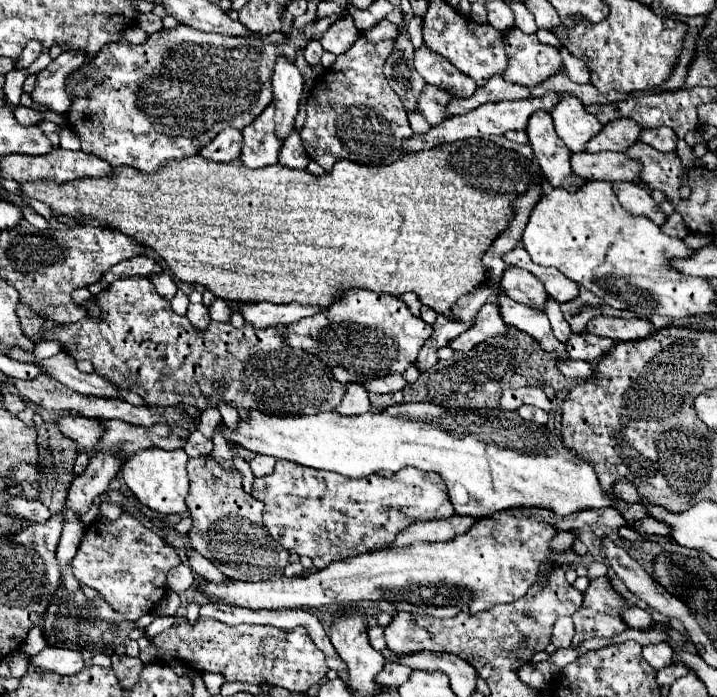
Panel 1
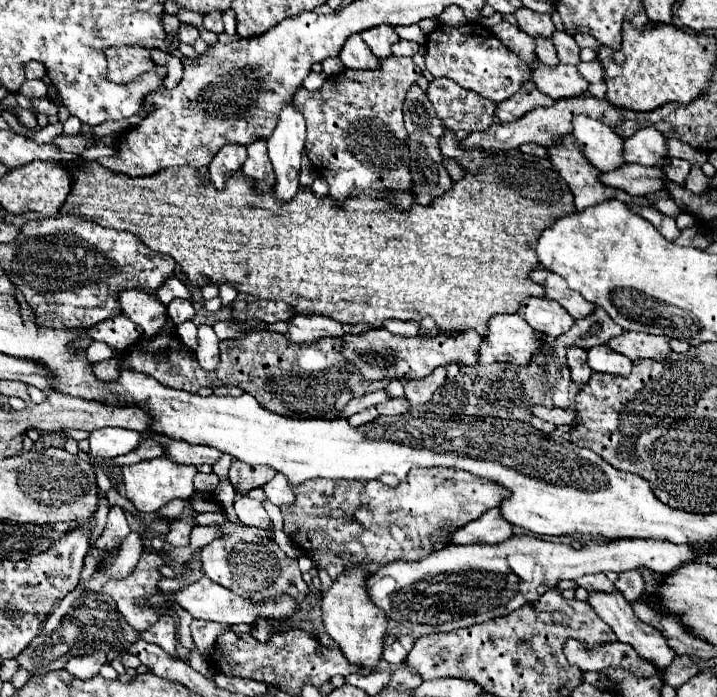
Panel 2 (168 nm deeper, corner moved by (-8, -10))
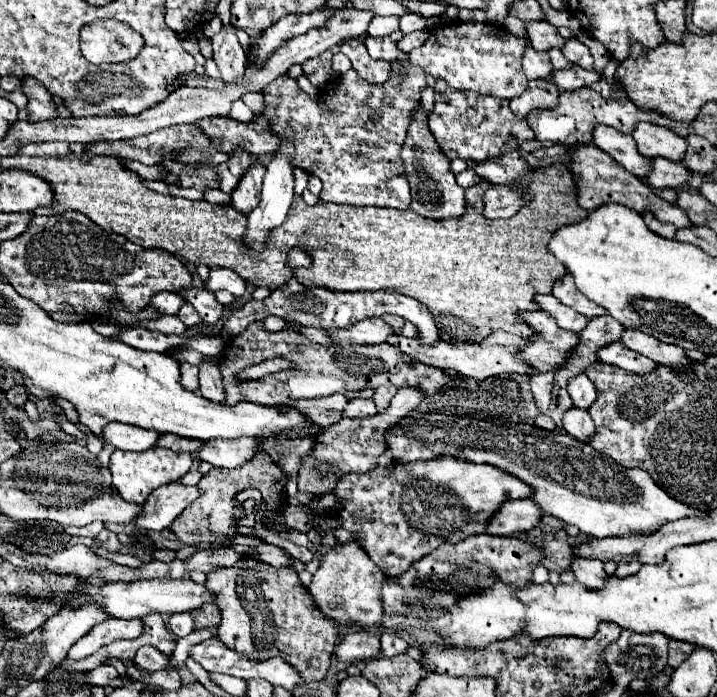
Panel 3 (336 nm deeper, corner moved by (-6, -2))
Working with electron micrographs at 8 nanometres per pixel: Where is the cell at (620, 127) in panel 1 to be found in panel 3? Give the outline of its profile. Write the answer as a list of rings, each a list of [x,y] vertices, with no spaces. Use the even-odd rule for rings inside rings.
[[[640,123],[632,133],[638,151],[646,157],[666,157],[672,161],[682,161],[686,155],[688,141],[666,127],[658,127],[652,123]]]

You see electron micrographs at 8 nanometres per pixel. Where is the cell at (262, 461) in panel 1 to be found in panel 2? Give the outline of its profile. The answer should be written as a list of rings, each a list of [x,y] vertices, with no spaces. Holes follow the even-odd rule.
[[[276,473],[274,479],[270,479],[270,483],[262,491],[266,493],[266,499],[272,501],[278,507],[288,505],[288,503],[294,501],[294,493],[292,493],[292,489],[288,485],[288,479],[282,473]]]

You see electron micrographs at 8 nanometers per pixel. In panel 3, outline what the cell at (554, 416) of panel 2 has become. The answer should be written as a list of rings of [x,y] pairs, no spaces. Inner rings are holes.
[[[576,407],[568,409],[568,411],[564,413],[564,421],[562,421],[562,423],[564,423],[562,427],[566,429],[568,435],[572,435],[574,439],[584,441],[584,443],[590,443],[590,439],[592,439],[594,433],[596,433],[594,421],[592,421],[592,417],[588,415],[588,411],[584,411],[584,409],[576,409]]]

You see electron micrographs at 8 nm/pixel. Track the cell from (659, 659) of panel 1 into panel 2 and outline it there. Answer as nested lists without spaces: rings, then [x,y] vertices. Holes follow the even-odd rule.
[[[590,593],[586,601],[592,605],[592,609],[598,613],[598,617],[612,627],[612,631],[616,633],[616,639],[618,641],[632,645],[638,651],[638,655],[642,655],[644,659],[650,659],[650,663],[654,663],[654,667],[658,667],[658,671],[664,671],[674,661],[676,653],[668,645],[666,637],[658,629],[654,629],[652,625],[640,621],[634,615],[630,603],[620,593]]]

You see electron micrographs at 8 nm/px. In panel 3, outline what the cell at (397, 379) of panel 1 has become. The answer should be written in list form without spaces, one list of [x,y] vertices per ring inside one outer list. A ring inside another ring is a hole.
[[[336,393],[328,397],[318,397],[318,399],[302,399],[296,403],[284,403],[278,409],[298,409],[308,421],[320,427],[330,427],[340,421],[346,403],[348,399],[342,393]]]

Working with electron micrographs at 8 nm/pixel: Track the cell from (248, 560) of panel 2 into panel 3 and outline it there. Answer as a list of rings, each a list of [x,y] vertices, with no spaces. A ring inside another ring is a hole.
[[[240,559],[238,565],[232,569],[220,569],[220,571],[208,573],[206,585],[208,585],[208,591],[216,595],[216,605],[222,615],[222,621],[218,627],[218,639],[228,649],[242,653],[252,661],[282,657],[300,673],[304,681],[324,679],[338,641],[338,625],[320,613],[308,589],[300,585],[294,569],[276,569],[272,565],[260,563],[254,559]]]

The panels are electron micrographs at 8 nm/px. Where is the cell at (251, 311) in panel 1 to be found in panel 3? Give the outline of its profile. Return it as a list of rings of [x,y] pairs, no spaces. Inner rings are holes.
[[[378,317],[364,319],[350,329],[338,329],[332,333],[334,343],[338,345],[378,345],[386,343],[388,335],[392,335],[392,327]]]

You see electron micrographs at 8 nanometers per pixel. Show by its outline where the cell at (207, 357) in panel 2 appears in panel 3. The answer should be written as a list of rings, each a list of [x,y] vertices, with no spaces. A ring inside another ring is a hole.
[[[210,363],[200,365],[200,395],[214,403],[226,401],[226,393],[222,387],[222,375],[216,365],[210,365]]]

